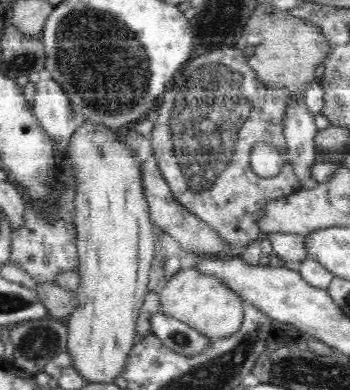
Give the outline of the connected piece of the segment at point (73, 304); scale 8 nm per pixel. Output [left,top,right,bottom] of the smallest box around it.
[37,282,78,322]

